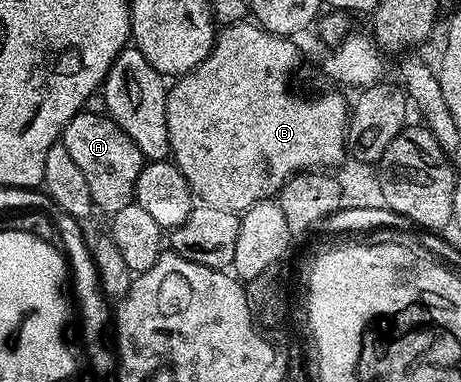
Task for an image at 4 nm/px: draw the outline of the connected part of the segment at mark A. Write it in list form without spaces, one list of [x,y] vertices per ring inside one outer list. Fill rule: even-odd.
[[[81,110],[68,125],[64,127],[62,137],[66,150],[74,158],[74,163],[82,170],[87,185],[90,186],[90,197],[97,209],[105,214],[122,210],[122,206],[133,203],[136,194],[138,174],[146,163],[145,153],[133,142],[130,134],[122,130],[107,114],[99,116],[96,112]]]

